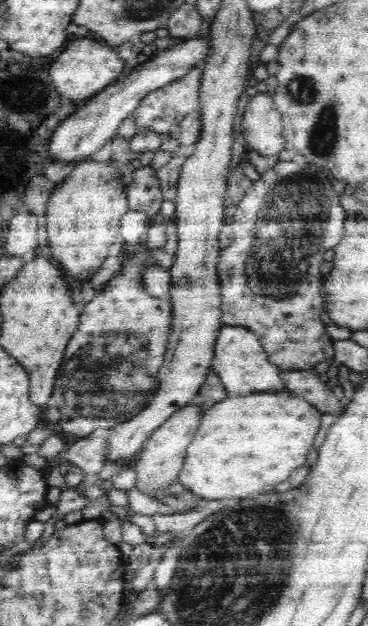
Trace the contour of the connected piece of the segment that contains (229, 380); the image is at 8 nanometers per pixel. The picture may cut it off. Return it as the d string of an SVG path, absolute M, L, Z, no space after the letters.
M223 324L214 347L211 370L219 376L227 390L227 397L241 396L251 392L282 392L284 383L280 378L281 369L271 363L255 332L241 326Z

